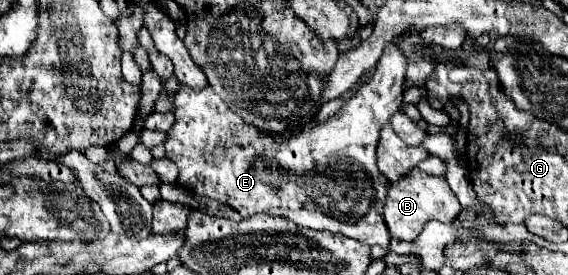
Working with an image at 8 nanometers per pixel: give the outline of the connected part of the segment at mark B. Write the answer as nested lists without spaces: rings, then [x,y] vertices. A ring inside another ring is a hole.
[[[413,169],[407,177],[401,177],[397,183],[389,183],[387,187],[387,201],[385,201],[385,223],[389,229],[389,235],[399,241],[415,241],[417,235],[423,231],[423,227],[431,221],[453,221],[461,211],[461,205],[447,185],[445,177],[427,175],[419,169]]]

